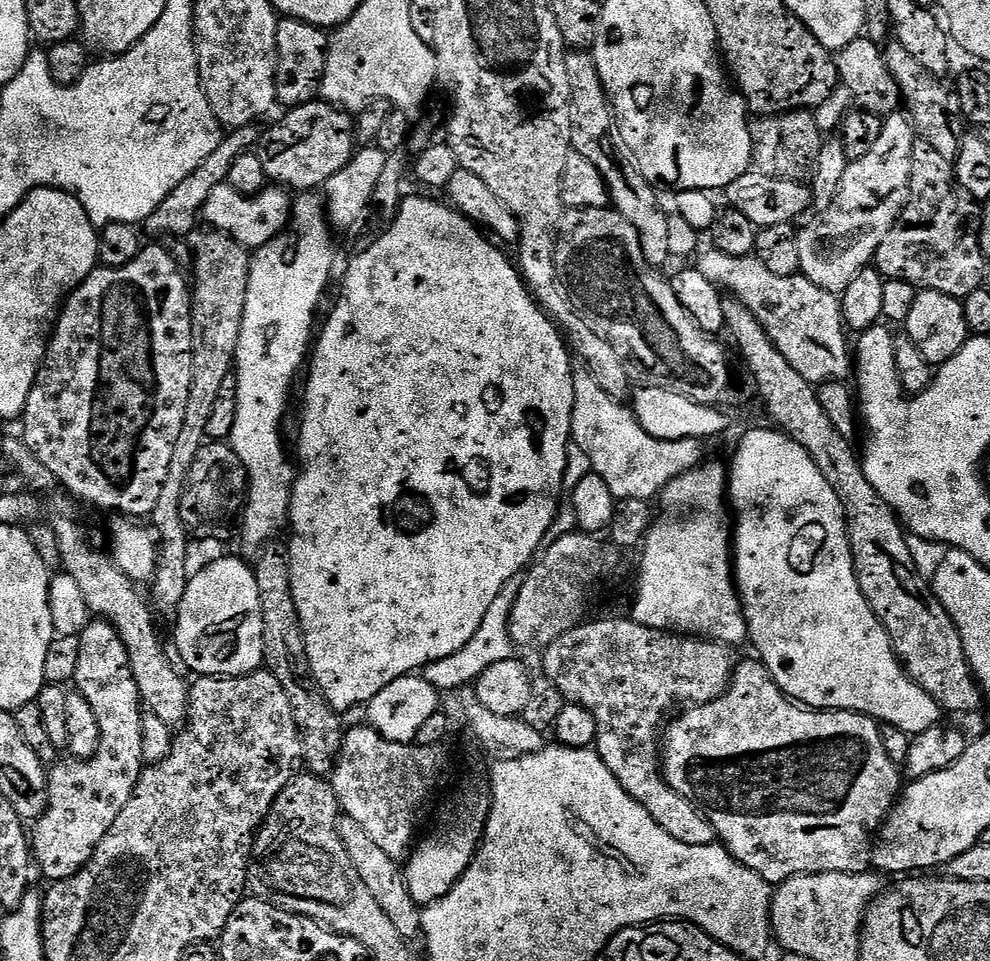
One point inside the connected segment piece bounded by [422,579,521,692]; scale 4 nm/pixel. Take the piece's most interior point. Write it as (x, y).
(492, 643)

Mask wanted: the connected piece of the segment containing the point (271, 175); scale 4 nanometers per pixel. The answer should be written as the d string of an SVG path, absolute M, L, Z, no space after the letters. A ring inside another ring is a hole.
M317 98L308 104L297 108L289 108L283 113L285 116L273 126L269 132L265 131L260 137L258 155L262 162L267 179L273 185L285 190L293 190L303 194L325 187L328 180L334 178L349 162L358 148L356 125L353 117L343 108L336 108L332 104L325 104L323 99Z

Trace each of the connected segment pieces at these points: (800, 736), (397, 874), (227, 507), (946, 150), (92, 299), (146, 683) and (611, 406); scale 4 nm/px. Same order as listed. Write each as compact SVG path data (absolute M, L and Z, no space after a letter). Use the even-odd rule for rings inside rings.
M756 658L746 661L745 664L735 665L732 681L722 696L708 704L698 704L681 712L684 713L673 724L671 721L666 728L666 739L662 744L664 777L673 790L692 801L704 813L704 819L714 826L719 843L738 863L773 886L778 886L795 876L827 872L854 874L872 868L874 837L896 807L902 792L901 769L894 762L890 762L890 754L886 754L886 746L880 736L881 725L877 721L870 716L863 716L860 712L813 710L793 702L776 685L774 678L768 673L768 667Z
M347 818L341 819L340 837L344 839L346 854L350 854L354 870L358 870L358 878L362 878L362 882L366 882L366 890L370 890L374 902L378 902L378 906L382 906L386 918L390 918L390 922L394 922L394 930L397 934L408 942L412 942L416 935L419 937L422 932L422 908L421 905L414 902L408 889L408 881L404 879L398 861L390 858L390 854L386 854L386 850L382 850L382 846L378 846L378 842L374 842L374 838L370 838L370 834L366 834L366 830L362 830L362 826L358 826L358 822Z
M208 442L198 450L198 458L182 496L182 522L189 537L200 540L228 540L237 532L246 512L248 471L231 443ZM241 520L241 524L240 524Z
M889 39L882 51L885 65L900 91L903 107L908 107L906 115L911 120L917 137L930 142L930 146L934 146L934 150L938 150L942 158L955 161L960 143L966 135L966 121L957 93L951 87L948 89L943 79L932 76L930 70L926 70L926 66L922 66L922 62L918 62L918 58L914 58L910 50L906 50L906 46L899 44L896 39Z
M152 242L152 245L141 247L137 257L128 265L124 265L121 268L107 268L105 266L98 266L93 270L90 275L86 277L81 284L73 290L71 296L67 300L63 301L62 311L56 321L56 327L52 329L51 337L48 341L48 353L44 355L44 362L40 366L40 373L36 376L34 386L30 390L30 398L26 402L24 407L24 415L22 417L22 425L24 424L24 433L22 433L22 439L26 447L28 447L38 460L42 462L43 466L46 466L47 470L50 470L51 474L54 474L57 485L60 488L64 487L66 491L73 492L80 500L85 500L88 504L93 504L96 508L101 508L104 512L116 512L112 514L119 514L124 518L148 518L151 517L154 506L158 506L158 497L162 494L162 486L166 486L166 478L170 474L170 462L174 462L174 448L178 442L178 434L182 434L182 426L186 422L186 410L188 409L188 403L190 402L190 390L192 389L192 375L194 374L194 362L196 356L194 351L192 352L192 344L194 348L194 296L190 291L190 284L184 281L184 276L180 273L180 268L176 265L176 260L163 248L163 243Z
M60 500L55 504L50 525L58 540L63 571L78 583L89 613L108 620L122 638L143 705L167 725L181 727L188 719L190 684L168 658L151 605L133 589L136 588L135 583L122 574L111 555L107 551L98 550L88 540L83 526L74 518L68 503Z
M577 363L572 369L574 378L574 414L572 415L572 444L580 447L582 455L588 459L593 473L610 486L610 494L616 496L617 501L626 499L642 499L655 501L663 493L664 488L674 478L686 474L690 470L699 468L705 463L705 441L694 438L681 440L659 440L646 430L636 420L636 414L631 407L621 401L610 398L594 382L590 370Z

